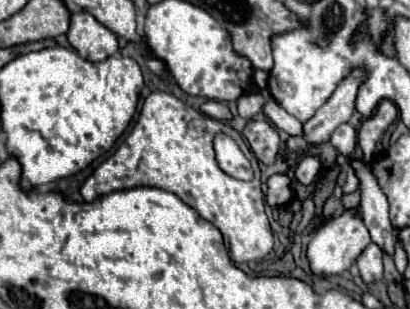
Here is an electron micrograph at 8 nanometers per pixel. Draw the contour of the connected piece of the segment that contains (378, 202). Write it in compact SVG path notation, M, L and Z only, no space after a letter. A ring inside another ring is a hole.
M337 154L335 160L339 166L341 164L351 164L351 168L355 170L355 176L359 178L359 192L361 192L361 218L371 234L371 240L375 244L379 244L385 252L393 254L393 226L389 220L389 202L387 196L383 194L383 190L379 188L379 182L375 178L375 174L367 168L365 162L361 160L349 160L343 154Z

